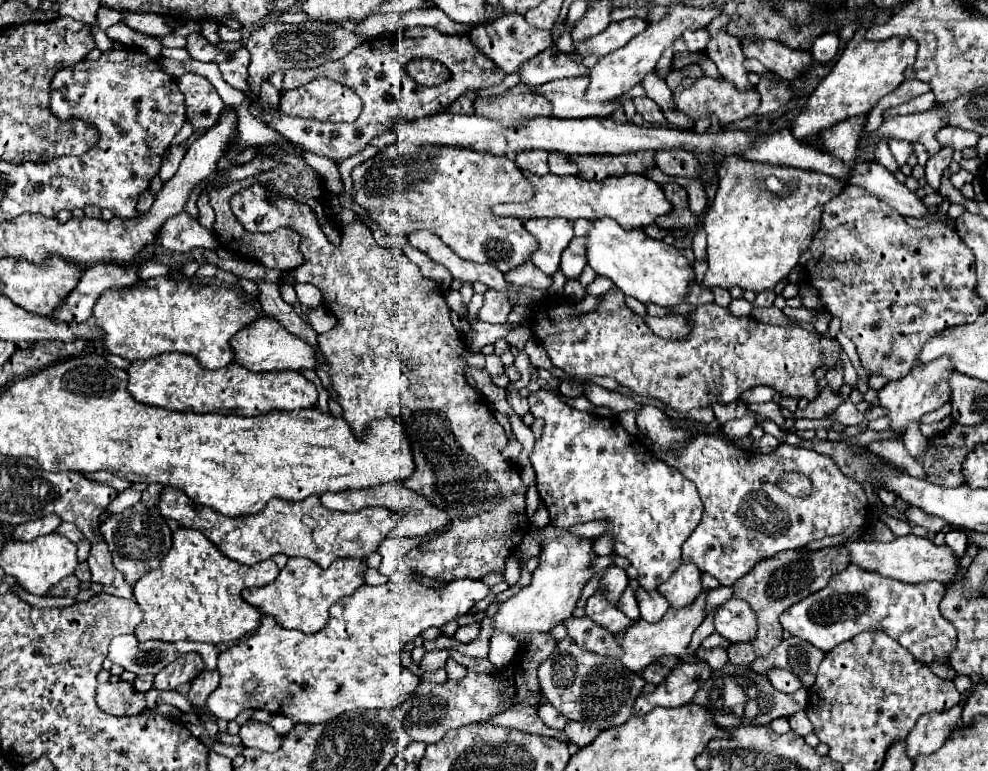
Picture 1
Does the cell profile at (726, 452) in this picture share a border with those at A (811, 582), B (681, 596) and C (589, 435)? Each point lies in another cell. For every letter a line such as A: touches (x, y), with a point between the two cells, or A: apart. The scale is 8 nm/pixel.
A: touches (768, 557)
B: touches (693, 564)
C: touches (696, 489)

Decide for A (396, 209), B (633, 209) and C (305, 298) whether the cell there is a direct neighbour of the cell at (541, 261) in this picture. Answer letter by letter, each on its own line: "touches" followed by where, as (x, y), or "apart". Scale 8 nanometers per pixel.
A: touches (533, 236)
B: touches (549, 217)
C: apart

